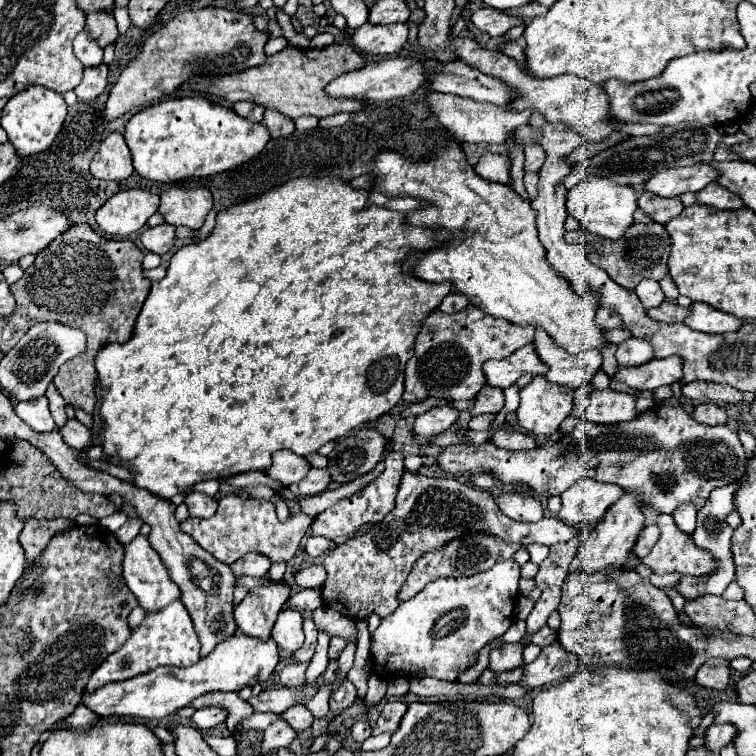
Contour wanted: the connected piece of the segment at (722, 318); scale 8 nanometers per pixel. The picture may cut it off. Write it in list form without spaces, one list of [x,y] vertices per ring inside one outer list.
[[[695,302],[691,304],[691,316],[687,316],[685,324],[697,332],[729,334],[729,332],[737,332],[743,326],[743,320],[731,314],[723,314],[703,302]]]

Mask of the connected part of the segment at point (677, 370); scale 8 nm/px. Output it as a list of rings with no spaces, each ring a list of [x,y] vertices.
[[[669,356],[643,364],[643,368],[619,368],[615,374],[617,380],[637,388],[637,390],[655,390],[659,386],[671,386],[683,378],[683,358]]]

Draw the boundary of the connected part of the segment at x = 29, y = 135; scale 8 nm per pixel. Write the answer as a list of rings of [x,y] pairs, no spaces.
[[[31,86],[15,94],[13,98],[9,98],[9,102],[3,108],[1,128],[7,132],[7,138],[11,146],[15,148],[17,156],[27,158],[27,156],[33,156],[51,148],[53,140],[63,128],[65,116],[67,116],[67,104],[61,94],[51,92],[43,86]]]

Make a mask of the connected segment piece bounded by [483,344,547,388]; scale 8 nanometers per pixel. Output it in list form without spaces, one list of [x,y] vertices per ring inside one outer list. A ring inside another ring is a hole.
[[[527,344],[505,360],[489,360],[487,364],[483,364],[483,370],[485,370],[489,386],[509,388],[525,372],[545,374],[547,364],[541,362],[541,358],[537,356],[535,344]]]

